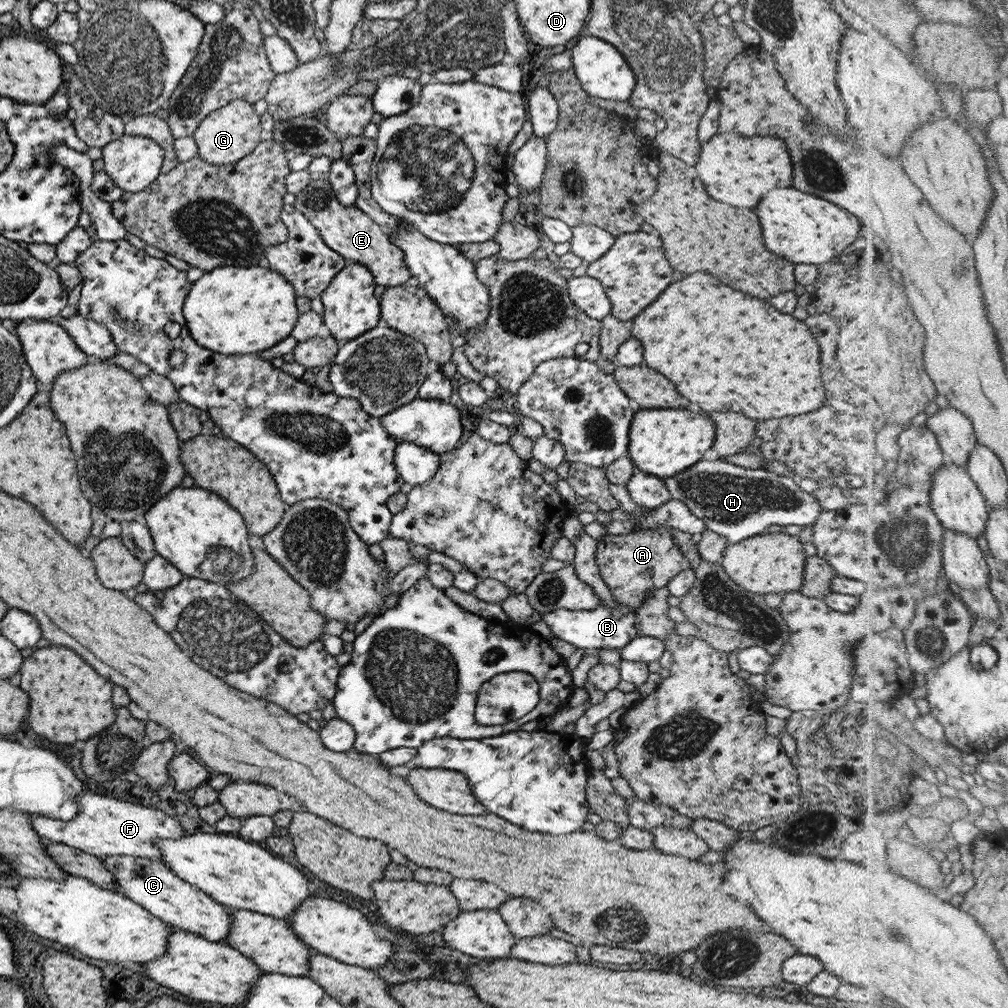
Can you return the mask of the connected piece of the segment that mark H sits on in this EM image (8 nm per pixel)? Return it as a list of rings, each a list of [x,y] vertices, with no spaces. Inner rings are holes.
[[[722,458],[699,459],[693,466],[662,481],[670,499],[683,503],[703,521],[705,529],[716,532],[728,544],[761,534],[764,528],[773,524],[809,527],[822,511],[813,496],[799,487],[797,479],[777,475],[765,468],[744,468]]]

